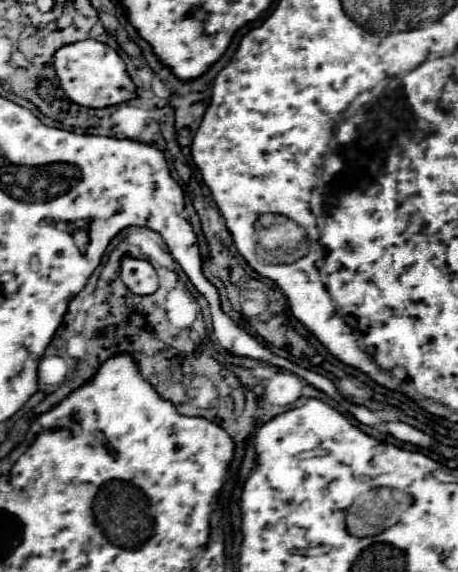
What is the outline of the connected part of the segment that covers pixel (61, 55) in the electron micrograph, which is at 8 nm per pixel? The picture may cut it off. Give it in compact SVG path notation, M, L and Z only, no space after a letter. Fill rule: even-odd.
M82 40L74 44L66 44L54 52L54 72L60 80L60 88L64 94L86 108L106 108L120 102L128 102L136 96L136 86L126 74L126 64L118 56L116 50L98 42L98 40Z

